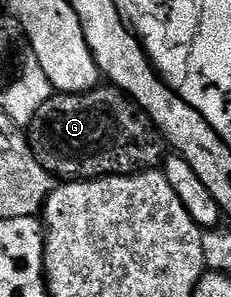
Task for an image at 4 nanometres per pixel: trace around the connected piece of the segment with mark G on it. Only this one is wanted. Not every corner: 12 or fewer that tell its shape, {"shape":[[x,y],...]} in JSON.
{"shape":[[112,85],[54,93],[27,128],[61,181],[160,168],[167,144]]}

